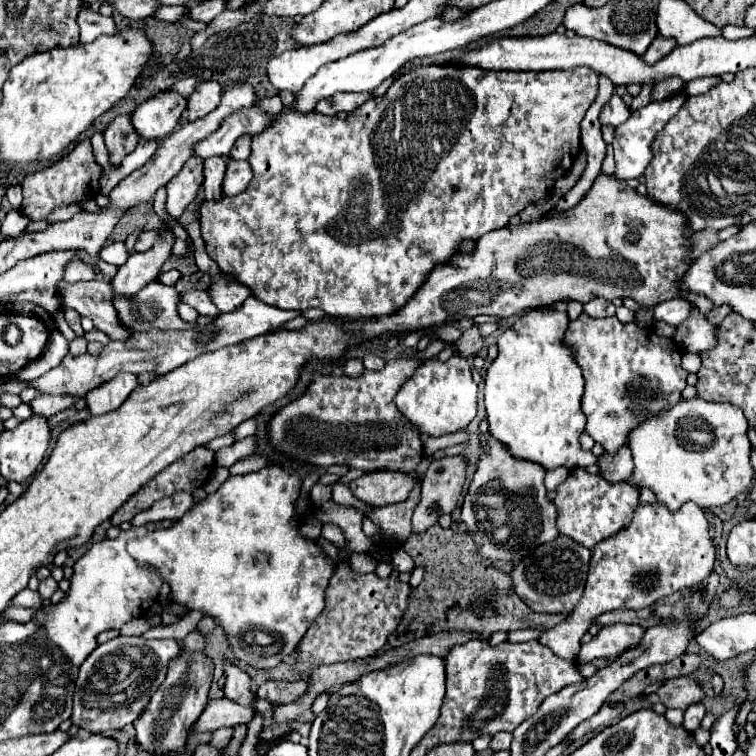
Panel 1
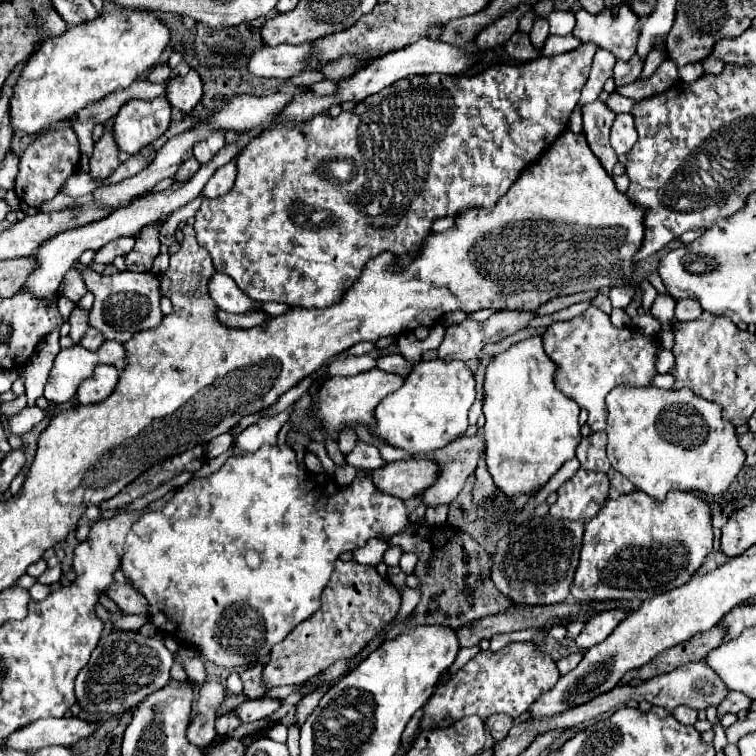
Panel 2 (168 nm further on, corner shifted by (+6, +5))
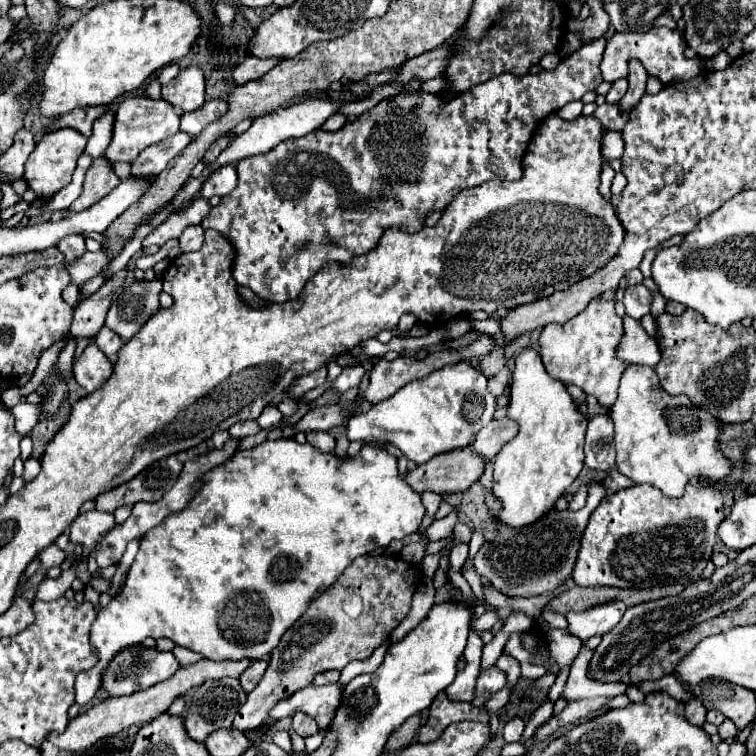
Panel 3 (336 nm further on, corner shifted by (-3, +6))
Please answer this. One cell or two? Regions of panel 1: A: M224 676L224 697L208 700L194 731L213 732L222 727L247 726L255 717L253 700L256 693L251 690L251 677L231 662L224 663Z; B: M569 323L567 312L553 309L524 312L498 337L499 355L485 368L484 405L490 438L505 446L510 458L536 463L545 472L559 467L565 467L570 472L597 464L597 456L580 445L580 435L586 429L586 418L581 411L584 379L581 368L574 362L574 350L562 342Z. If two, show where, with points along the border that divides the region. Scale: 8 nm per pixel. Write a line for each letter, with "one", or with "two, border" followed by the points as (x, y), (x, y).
A: two, border (224, 697), (226, 696), (230, 700), (252, 707)
B: one

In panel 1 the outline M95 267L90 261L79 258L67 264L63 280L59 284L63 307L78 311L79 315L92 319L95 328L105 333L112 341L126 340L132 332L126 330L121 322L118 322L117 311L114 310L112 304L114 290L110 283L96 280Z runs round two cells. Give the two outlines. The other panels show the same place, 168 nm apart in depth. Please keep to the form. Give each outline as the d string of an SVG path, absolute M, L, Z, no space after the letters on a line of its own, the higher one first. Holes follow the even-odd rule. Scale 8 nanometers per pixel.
M75 259L67 264L63 280L71 284L96 280L97 273L95 272L95 267L94 264L86 259Z
M62 280L59 286L64 309L78 311L79 315L92 319L95 328L112 341L126 340L132 334L118 322L110 283L93 280L71 284Z

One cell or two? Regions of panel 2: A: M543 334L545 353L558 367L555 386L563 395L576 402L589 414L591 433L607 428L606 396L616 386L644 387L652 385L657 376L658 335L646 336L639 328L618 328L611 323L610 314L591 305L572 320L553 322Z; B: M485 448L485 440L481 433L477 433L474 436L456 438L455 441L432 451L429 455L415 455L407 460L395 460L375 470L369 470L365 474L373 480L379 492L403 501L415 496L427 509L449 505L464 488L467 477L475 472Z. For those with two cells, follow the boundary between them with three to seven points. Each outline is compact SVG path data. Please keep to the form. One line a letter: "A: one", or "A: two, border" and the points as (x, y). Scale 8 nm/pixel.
A: one
B: two, border (429, 455), (437, 467), (436, 477), (428, 487), (415, 496)

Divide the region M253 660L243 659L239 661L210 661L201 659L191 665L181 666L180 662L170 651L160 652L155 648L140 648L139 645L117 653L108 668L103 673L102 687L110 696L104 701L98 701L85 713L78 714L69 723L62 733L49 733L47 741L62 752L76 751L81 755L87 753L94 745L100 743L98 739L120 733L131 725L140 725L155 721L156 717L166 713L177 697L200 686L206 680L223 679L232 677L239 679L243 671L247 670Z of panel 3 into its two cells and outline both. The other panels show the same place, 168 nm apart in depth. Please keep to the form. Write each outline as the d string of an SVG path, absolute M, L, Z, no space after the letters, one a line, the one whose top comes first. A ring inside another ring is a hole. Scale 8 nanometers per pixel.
M139 645L129 647L128 649L117 653L108 668L103 673L102 687L108 691L109 697L121 697L132 695L139 689L147 689L170 679L178 668L180 662L170 651L160 652L155 648L140 648Z
M201 659L191 665L181 666L178 671L167 679L166 681L160 681L152 687L147 689L139 689L132 693L132 695L121 697L108 697L104 701L98 701L91 709L87 709L85 713L78 714L75 719L69 720L69 723L62 733L49 733L47 741L62 752L76 751L81 755L87 753L94 745L100 743L98 739L107 737L107 740L112 736L120 733L122 729L127 729L131 725L140 725L151 723L155 721L156 717L166 713L170 706L177 697L184 696L184 693L192 691L192 689L200 686L206 680L223 679L224 677L232 677L239 679L243 671L247 670L252 664L253 660L243 659L239 661L226 660L226 661L210 661L209 659Z

